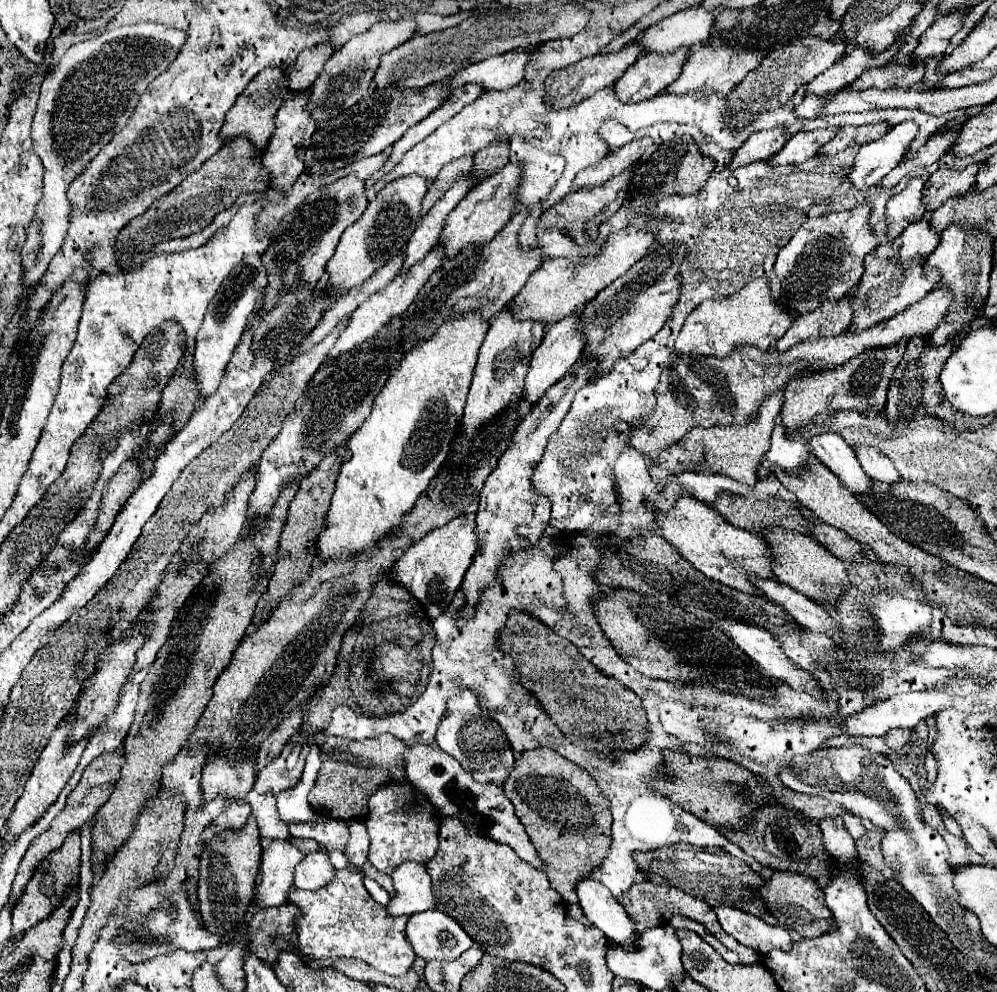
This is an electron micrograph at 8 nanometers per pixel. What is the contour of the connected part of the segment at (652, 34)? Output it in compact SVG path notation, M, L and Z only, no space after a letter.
M692 6L644 30L638 36L636 44L644 46L646 54L648 52L670 54L672 50L678 50L680 46L700 44L710 36L710 30L714 26L714 16L716 14L712 10Z

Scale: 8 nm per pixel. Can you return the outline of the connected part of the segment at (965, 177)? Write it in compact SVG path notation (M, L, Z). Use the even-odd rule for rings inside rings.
M970 164L964 172L954 172L954 170L934 172L928 178L926 188L924 188L926 210L932 212L932 210L940 208L940 204L944 204L948 198L970 192L978 168L980 168L980 164Z

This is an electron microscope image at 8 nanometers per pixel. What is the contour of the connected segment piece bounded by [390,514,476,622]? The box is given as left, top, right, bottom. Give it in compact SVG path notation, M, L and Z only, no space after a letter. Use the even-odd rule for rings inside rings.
M474 514L466 518L454 518L446 526L432 530L422 540L412 544L390 570L390 582L400 584L404 590L408 590L416 598L416 602L424 606L424 614L428 614L430 622L434 622L444 610L448 610L450 602L460 590L460 582L476 552L474 528Z

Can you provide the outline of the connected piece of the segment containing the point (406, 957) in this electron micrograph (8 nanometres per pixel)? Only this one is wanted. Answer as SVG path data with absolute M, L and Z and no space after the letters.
M338 870L336 878L316 892L290 890L288 900L302 908L298 926L300 952L316 960L326 958L362 958L370 966L390 976L404 976L412 966L416 955L404 934L408 918L390 918L386 906L372 902L368 890L364 890L362 876L350 870Z

